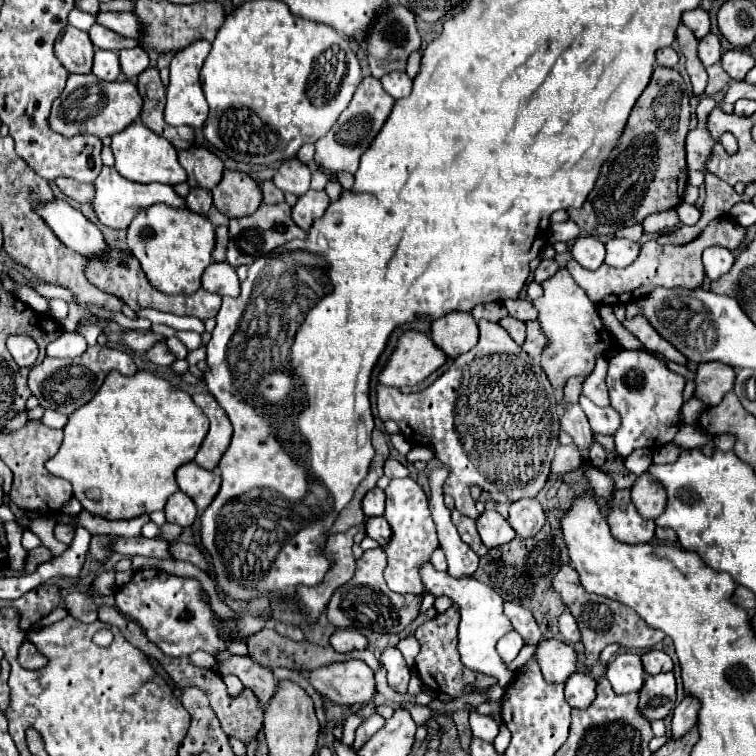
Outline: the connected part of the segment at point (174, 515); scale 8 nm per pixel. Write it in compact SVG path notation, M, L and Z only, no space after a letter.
M177 491L169 497L169 501L165 505L165 515L167 515L169 523L189 527L197 517L197 507L183 491Z

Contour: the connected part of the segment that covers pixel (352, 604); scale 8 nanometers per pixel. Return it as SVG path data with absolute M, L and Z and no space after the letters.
M381 547L365 551L363 557L357 559L357 571L353 579L335 591L327 605L327 619L333 625L345 629L367 627L377 633L399 633L419 615L419 601L421 601L419 595L397 595L389 591L383 579L385 563L387 559Z

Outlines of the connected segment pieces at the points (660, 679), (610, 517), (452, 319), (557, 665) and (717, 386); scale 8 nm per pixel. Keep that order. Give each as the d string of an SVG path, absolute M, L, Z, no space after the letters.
M673 673L647 675L639 691L639 713L647 721L665 719L675 707L675 677Z
M629 489L615 491L611 499L611 509L607 511L607 521L611 527L611 533L617 541L637 545L637 543L649 543L655 535L655 523L645 521L635 505L631 503Z
M453 311L431 325L431 339L447 357L457 359L477 345L479 329L471 319L471 313Z
M547 639L539 643L535 657L549 683L565 683L577 671L577 653L563 641Z
M701 363L695 373L695 397L707 407L717 405L733 389L735 369L725 363Z

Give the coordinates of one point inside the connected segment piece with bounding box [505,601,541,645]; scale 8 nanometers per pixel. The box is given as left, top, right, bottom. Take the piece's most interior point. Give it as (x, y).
(524, 623)

